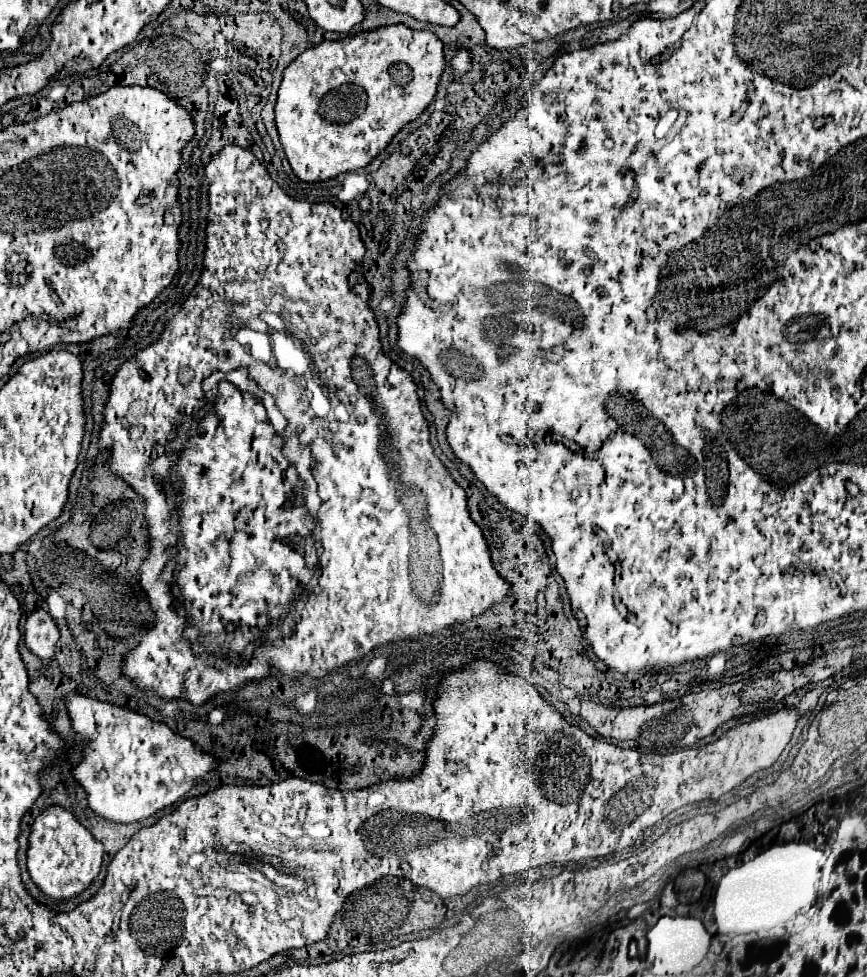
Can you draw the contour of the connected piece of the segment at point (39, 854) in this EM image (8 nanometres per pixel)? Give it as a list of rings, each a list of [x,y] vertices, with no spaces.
[[[62,806],[46,808],[34,822],[28,848],[28,872],[36,886],[50,898],[70,900],[92,884],[100,872],[104,848],[94,836]]]

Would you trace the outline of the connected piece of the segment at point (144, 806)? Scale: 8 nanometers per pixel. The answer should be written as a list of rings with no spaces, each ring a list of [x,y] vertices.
[[[70,696],[68,716],[78,736],[88,742],[84,760],[74,770],[76,780],[88,792],[88,806],[98,816],[112,822],[136,822],[176,804],[198,780],[210,776],[220,762],[192,740],[178,736],[164,722],[154,722],[126,706],[88,696]]]

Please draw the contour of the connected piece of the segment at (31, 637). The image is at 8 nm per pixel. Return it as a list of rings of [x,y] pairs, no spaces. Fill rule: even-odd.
[[[36,608],[28,620],[26,620],[26,626],[24,626],[24,642],[26,646],[36,654],[40,656],[42,660],[52,660],[54,658],[54,646],[58,642],[60,634],[58,634],[58,626],[54,622],[54,618],[42,610],[42,608]]]

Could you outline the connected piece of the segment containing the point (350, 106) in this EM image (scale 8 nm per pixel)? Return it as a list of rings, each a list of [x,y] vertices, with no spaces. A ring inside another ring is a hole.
[[[394,24],[372,32],[360,32],[346,40],[328,40],[304,50],[284,70],[276,102],[276,128],[294,174],[304,182],[318,182],[368,166],[388,148],[392,138],[406,124],[416,120],[434,100],[440,76],[446,68],[442,48],[444,44],[436,34]]]

